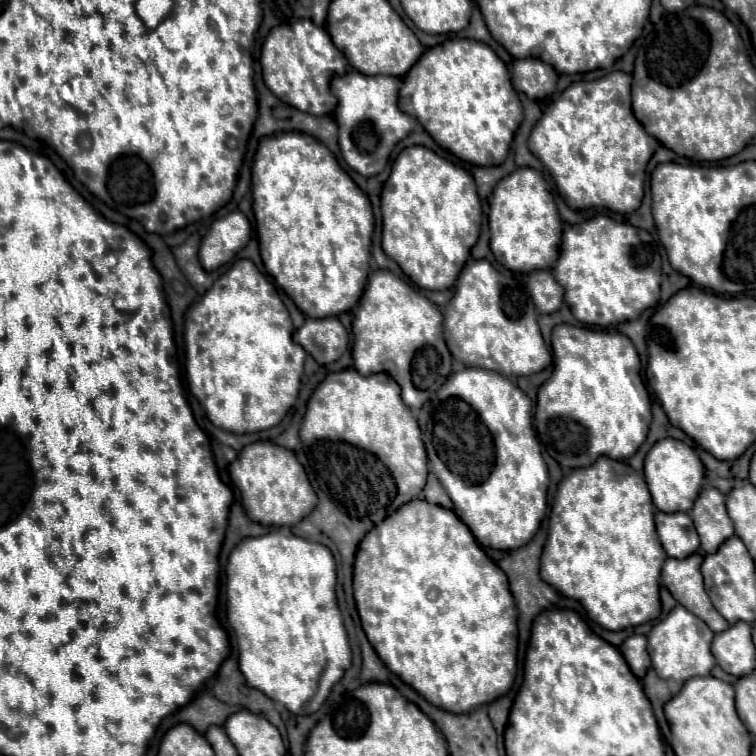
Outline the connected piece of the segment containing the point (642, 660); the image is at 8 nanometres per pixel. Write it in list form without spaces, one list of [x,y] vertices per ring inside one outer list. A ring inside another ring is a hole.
[[[632,635],[620,645],[620,653],[624,655],[626,663],[630,665],[632,673],[642,679],[646,675],[646,669],[650,667],[650,657],[646,651],[646,637],[644,635]]]

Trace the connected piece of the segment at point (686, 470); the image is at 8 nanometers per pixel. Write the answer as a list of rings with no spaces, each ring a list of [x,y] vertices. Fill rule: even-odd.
[[[660,439],[652,445],[652,449],[646,455],[644,461],[644,477],[652,495],[654,505],[664,513],[674,511],[688,511],[692,507],[692,501],[696,499],[696,493],[702,487],[704,481],[704,465],[694,453],[692,447],[684,445],[678,439]]]

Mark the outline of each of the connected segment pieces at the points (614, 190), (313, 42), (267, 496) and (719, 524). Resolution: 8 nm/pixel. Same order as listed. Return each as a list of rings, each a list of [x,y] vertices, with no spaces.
[[[614,71],[598,81],[580,81],[562,91],[562,95],[544,111],[540,121],[534,125],[528,147],[550,171],[558,193],[572,209],[602,207],[614,213],[632,213],[640,207],[644,195],[646,163],[654,153],[654,139],[632,115],[630,105],[630,83],[632,75]]]
[[[300,19],[296,23],[270,29],[260,51],[260,65],[266,87],[280,101],[312,115],[332,115],[336,97],[332,97],[328,83],[332,73],[346,71],[346,57],[334,47],[324,27],[318,27],[308,19]]]
[[[270,441],[246,445],[236,461],[230,463],[230,479],[240,489],[242,505],[250,519],[262,525],[294,525],[304,519],[316,505],[316,495],[308,483],[304,467],[290,449]]]
[[[704,487],[694,501],[694,507],[690,509],[690,517],[706,553],[712,553],[712,549],[718,549],[728,537],[734,535],[734,525],[724,503],[724,493],[714,487]]]

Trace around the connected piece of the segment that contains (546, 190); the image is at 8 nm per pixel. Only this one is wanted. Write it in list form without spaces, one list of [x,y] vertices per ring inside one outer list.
[[[518,167],[502,177],[490,195],[490,249],[498,263],[504,267],[530,273],[532,269],[552,269],[560,253],[562,219],[558,215],[552,191],[540,171]]]

